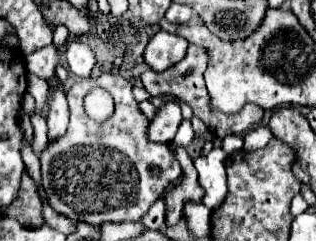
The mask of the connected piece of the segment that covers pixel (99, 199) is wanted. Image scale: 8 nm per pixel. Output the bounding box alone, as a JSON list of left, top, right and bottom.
[39,73,181,225]

